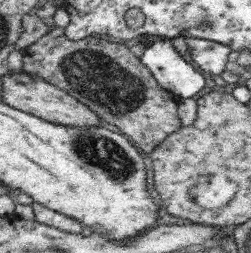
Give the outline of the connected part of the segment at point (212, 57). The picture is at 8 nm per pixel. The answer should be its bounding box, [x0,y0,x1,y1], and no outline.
[185,36,232,76]

